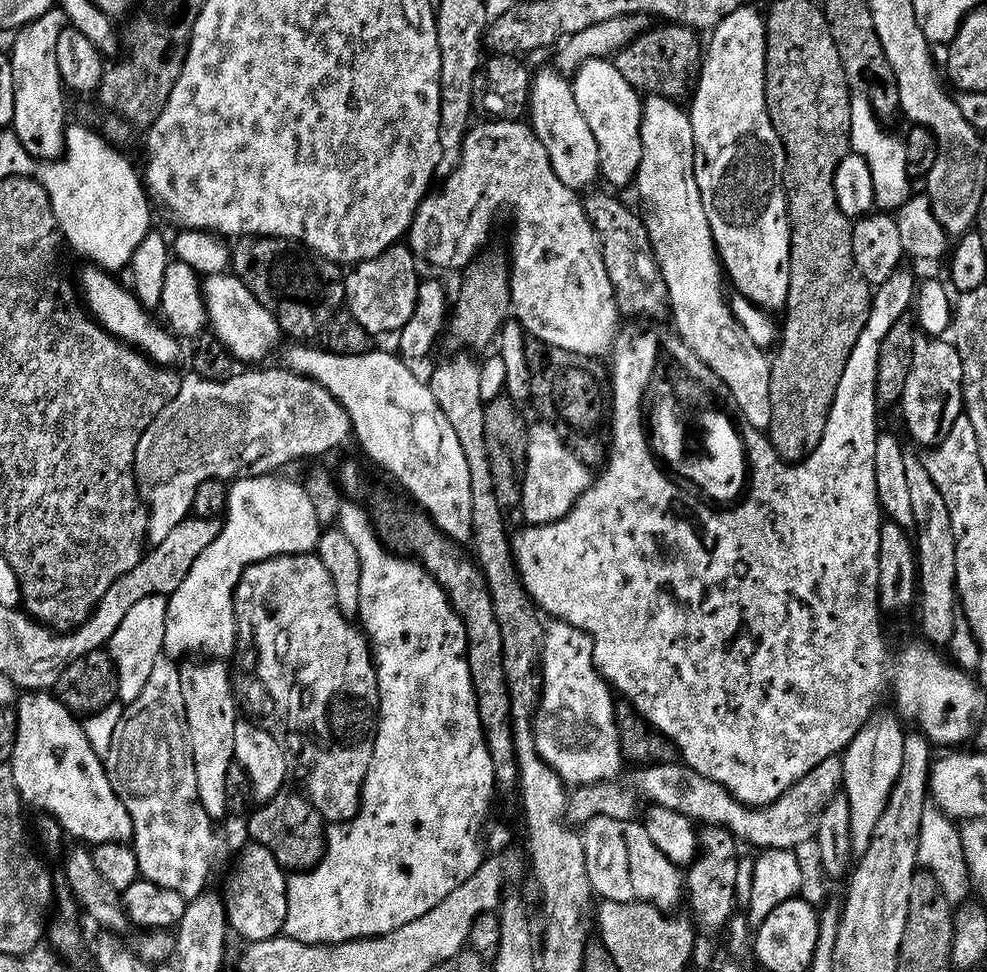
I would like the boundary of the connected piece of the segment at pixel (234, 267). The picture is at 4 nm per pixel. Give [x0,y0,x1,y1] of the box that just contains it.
[231,236,345,342]

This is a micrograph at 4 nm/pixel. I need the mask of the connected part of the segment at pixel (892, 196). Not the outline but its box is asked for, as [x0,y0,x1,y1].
[852,95,913,214]

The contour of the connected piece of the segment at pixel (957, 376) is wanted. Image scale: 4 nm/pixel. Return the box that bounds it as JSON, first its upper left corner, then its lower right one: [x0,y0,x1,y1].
[900,338,966,450]

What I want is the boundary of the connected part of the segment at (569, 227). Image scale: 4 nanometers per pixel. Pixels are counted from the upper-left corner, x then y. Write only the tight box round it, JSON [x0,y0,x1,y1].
[406,118,622,358]

